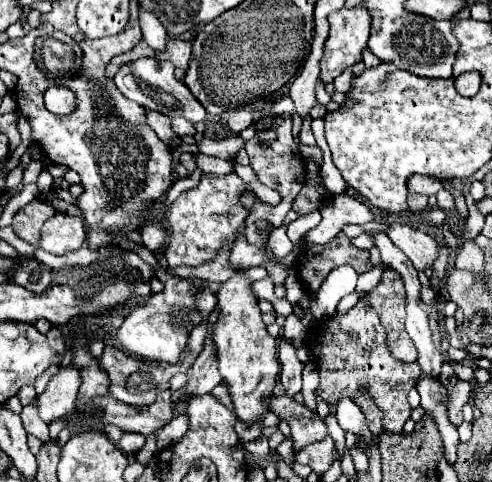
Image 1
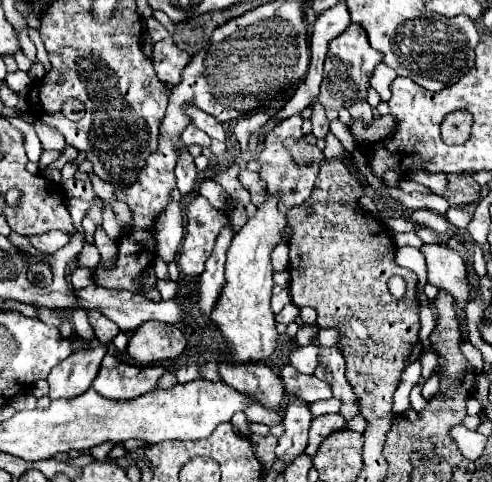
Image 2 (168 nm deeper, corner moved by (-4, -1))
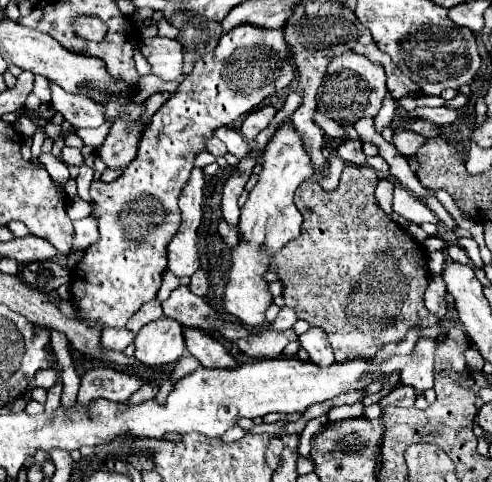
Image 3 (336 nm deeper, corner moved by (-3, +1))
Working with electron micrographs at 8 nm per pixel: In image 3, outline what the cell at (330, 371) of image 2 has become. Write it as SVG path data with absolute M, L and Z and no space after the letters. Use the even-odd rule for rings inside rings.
M317 326L309 328L305 334L299 336L299 342L309 352L311 362L315 362L317 366L327 368L327 366L335 364L335 354L333 354L333 348L329 344L327 332L323 328L317 328Z

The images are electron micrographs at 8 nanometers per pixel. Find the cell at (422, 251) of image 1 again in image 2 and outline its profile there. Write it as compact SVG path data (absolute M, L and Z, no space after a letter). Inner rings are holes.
M424 244L420 250L424 252L424 258L428 262L428 282L450 292L458 308L466 310L470 284L468 268L462 254L444 244Z

